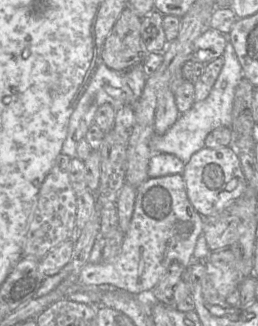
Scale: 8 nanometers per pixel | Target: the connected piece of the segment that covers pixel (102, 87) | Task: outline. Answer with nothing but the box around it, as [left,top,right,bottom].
[61,63,147,158]

